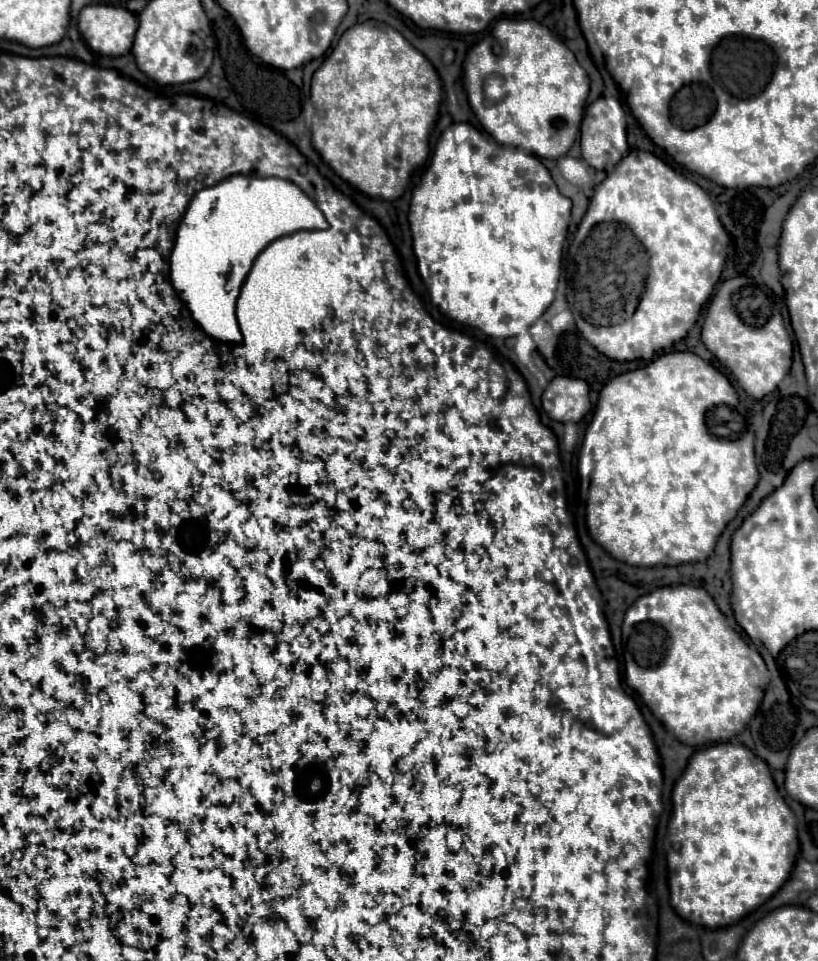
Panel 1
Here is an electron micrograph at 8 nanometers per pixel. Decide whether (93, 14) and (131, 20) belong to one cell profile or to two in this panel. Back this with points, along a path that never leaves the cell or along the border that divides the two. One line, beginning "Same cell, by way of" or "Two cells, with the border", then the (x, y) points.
Same cell, by way of (100, 11)

